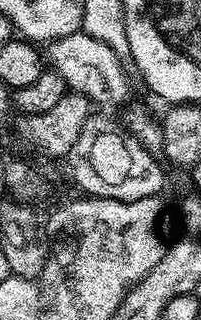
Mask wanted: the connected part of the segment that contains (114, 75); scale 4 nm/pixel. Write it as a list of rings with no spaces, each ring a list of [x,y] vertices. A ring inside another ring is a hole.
[[[76,31],[68,34],[64,38],[53,41],[49,45],[50,56],[48,52],[48,64],[53,71],[58,72],[66,83],[67,89],[72,92],[84,94],[95,105],[98,104],[122,104],[130,96],[130,80],[126,77],[123,61],[119,60],[118,55],[108,46],[104,46],[104,42],[100,42],[96,38],[92,38],[84,31]]]

